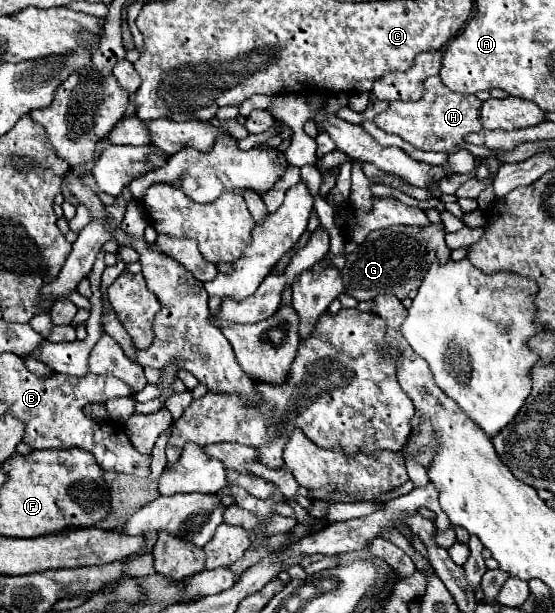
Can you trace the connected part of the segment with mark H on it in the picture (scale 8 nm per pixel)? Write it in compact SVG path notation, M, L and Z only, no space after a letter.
M438 75L426 77L422 81L422 87L424 93L418 101L390 101L386 111L374 117L374 123L386 133L400 135L404 141L408 141L420 151L444 151L448 155L460 151L466 145L464 137L468 133L484 131L480 119L482 101L476 95L460 95L446 89Z

